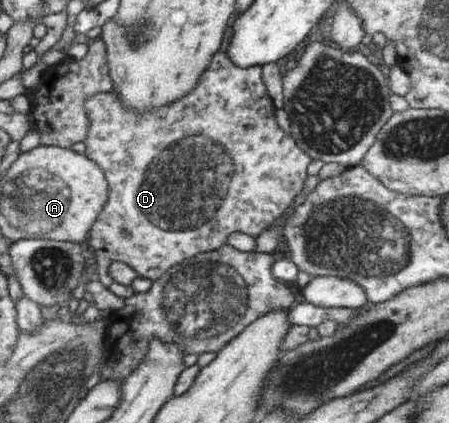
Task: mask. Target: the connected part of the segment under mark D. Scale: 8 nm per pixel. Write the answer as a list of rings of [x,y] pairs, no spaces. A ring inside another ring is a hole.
[[[217,53],[185,98],[169,106],[152,111],[126,109],[111,91],[92,94],[85,100],[84,109],[91,124],[83,140],[84,153],[101,166],[101,171],[105,170],[104,178],[109,178],[111,194],[105,214],[97,218],[97,226],[93,226],[88,242],[95,258],[98,281],[106,290],[121,296],[121,284],[107,274],[111,262],[123,262],[137,277],[154,281],[173,265],[220,248],[233,233],[241,232],[253,238],[265,234],[273,227],[273,222],[301,198],[305,182],[309,182],[313,158],[289,133],[277,128],[273,118],[275,108],[259,74],[259,66],[238,67],[225,53]],[[153,152],[159,152],[159,156],[151,160]]]

